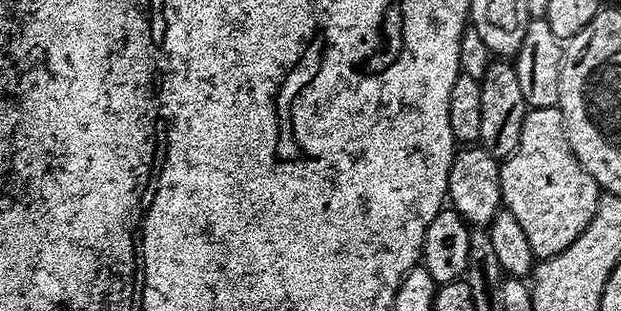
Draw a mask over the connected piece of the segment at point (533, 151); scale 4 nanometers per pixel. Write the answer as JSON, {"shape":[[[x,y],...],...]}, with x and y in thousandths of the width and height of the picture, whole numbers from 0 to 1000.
{"shape":[[[897,344],[849,360],[837,460],[831,486],[807,521],[802,559],[808,656],[831,691],[831,717],[837,717],[862,830],[894,826],[911,794],[921,794],[940,730],[953,717],[953,691],[960,691],[963,592],[928,511],[915,460],[905,354]]]}

